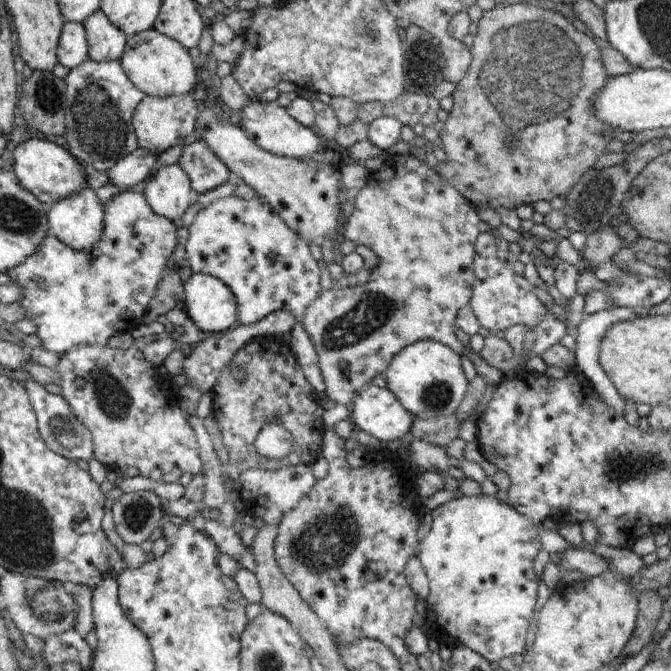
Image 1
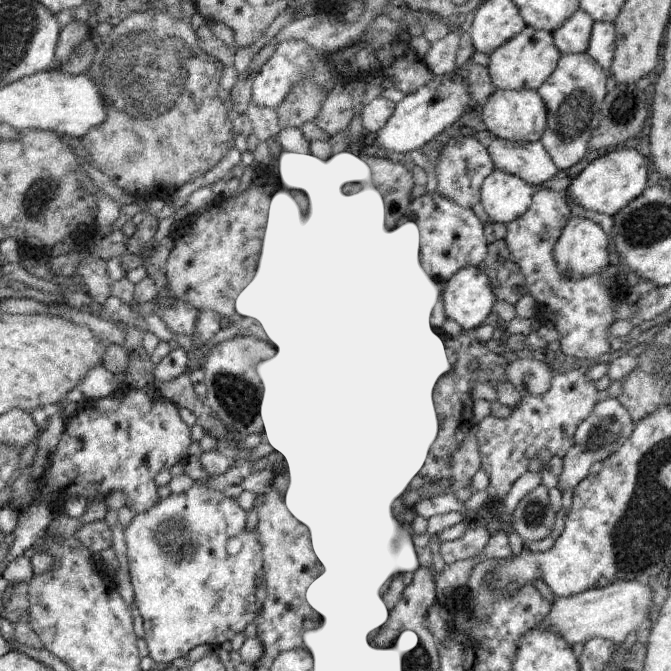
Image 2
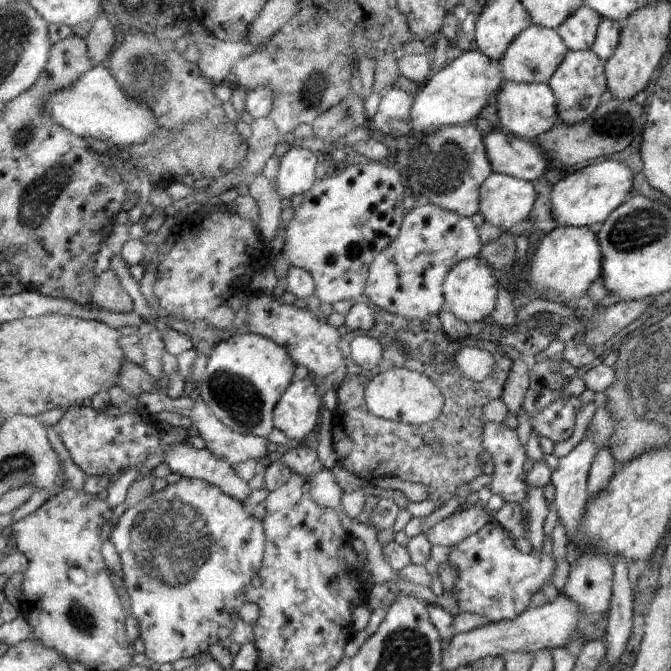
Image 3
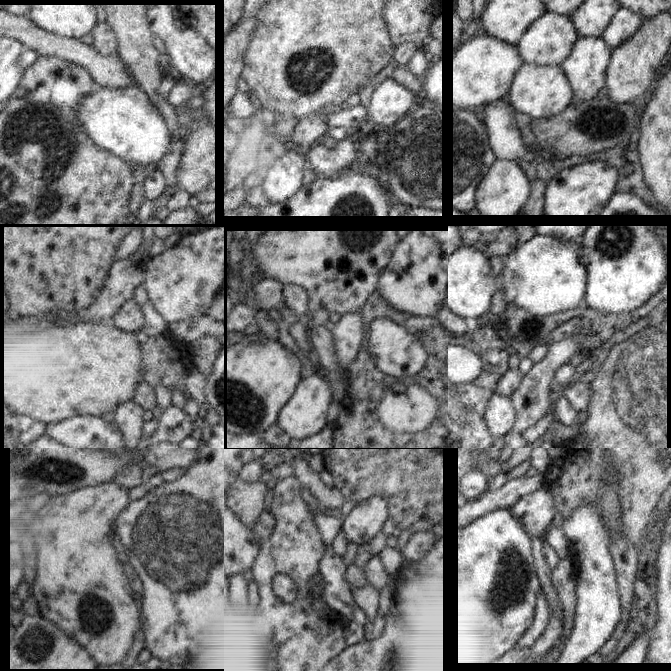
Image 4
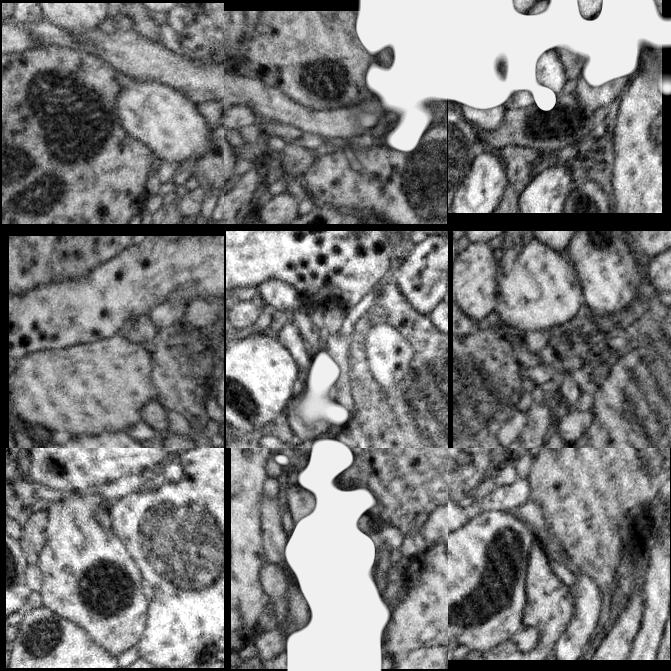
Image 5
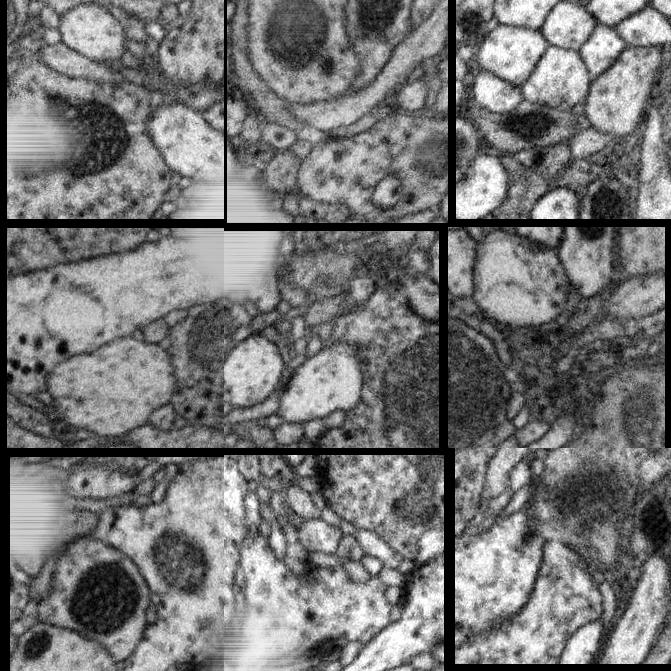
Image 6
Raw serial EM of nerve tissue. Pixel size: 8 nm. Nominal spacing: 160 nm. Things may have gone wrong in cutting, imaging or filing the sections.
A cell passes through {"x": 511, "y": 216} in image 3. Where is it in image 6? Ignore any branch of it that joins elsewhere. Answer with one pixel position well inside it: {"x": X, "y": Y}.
{"x": 486, "y": 185}

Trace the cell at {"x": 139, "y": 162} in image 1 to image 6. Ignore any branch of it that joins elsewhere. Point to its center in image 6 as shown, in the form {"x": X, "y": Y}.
{"x": 491, "y": 93}

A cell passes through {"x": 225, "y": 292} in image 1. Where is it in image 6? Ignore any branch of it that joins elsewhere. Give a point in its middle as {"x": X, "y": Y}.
{"x": 454, "y": 251}

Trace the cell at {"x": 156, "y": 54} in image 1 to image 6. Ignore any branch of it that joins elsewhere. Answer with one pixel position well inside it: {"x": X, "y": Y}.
{"x": 566, "y": 26}

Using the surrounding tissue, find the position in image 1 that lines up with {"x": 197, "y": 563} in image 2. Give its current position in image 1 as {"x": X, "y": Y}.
{"x": 473, "y": 563}

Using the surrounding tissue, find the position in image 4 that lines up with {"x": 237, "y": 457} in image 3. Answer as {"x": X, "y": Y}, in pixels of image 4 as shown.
{"x": 232, "y": 458}

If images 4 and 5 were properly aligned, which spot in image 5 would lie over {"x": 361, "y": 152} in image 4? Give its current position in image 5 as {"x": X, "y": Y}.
{"x": 372, "y": 172}

